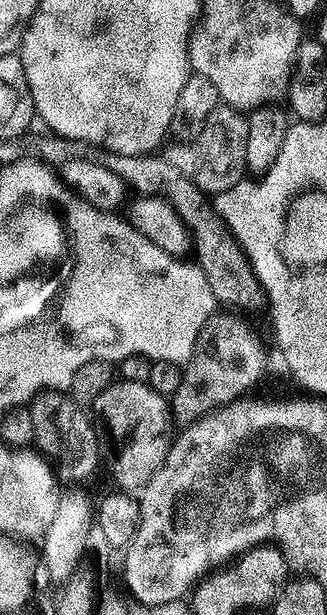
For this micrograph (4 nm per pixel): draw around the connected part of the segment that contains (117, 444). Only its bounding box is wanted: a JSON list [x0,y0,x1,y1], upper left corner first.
[91,379,175,491]

